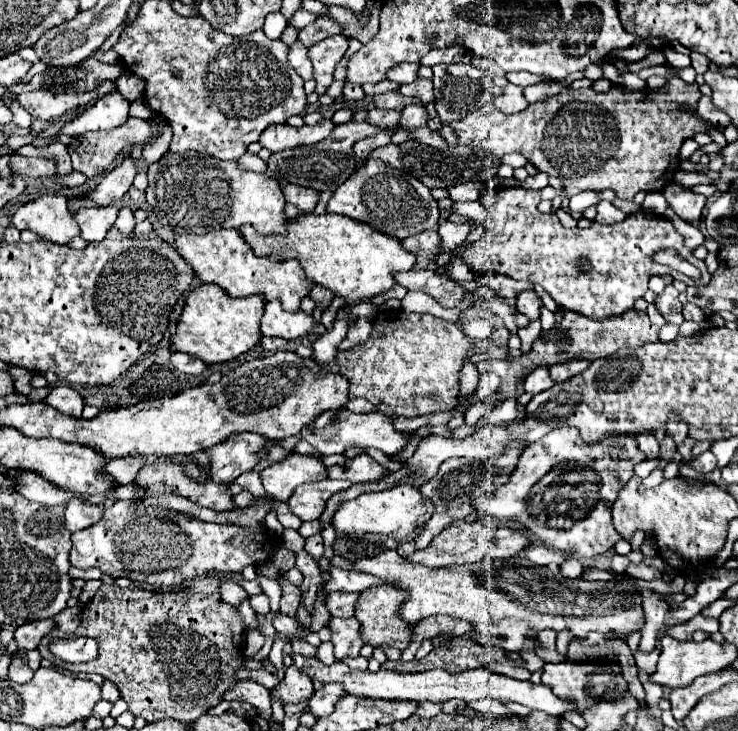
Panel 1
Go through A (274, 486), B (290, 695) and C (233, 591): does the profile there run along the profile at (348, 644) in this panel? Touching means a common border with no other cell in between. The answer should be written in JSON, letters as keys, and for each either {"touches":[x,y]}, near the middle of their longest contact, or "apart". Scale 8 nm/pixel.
{"A":"apart","B":"apart","C":"apart"}

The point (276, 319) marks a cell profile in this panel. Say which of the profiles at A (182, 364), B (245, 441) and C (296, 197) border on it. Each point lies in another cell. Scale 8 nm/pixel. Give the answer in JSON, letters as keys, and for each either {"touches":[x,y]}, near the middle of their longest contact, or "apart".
{"A":"apart","B":"apart","C":"apart"}

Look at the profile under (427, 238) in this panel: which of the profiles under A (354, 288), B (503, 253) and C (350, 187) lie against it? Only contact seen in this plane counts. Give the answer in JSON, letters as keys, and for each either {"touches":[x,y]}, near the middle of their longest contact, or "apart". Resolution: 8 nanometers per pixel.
{"A":{"touches":[408,252]},"B":"apart","C":{"touches":[417,232]}}

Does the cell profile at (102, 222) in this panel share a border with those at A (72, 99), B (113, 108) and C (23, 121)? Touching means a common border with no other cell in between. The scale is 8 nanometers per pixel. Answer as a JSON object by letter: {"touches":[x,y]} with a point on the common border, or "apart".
{"A":"apart","B":"apart","C":"apart"}

